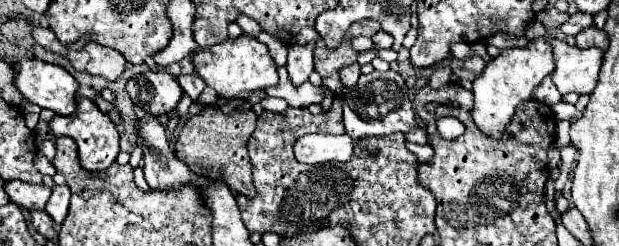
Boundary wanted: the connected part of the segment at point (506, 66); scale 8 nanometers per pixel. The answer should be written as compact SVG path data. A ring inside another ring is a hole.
M531 40L527 48L509 48L503 50L491 64L485 66L485 72L473 82L475 104L471 110L473 122L477 128L493 140L501 140L509 122L515 116L515 110L523 102L535 100L535 88L541 80L555 70L551 44L547 40Z

